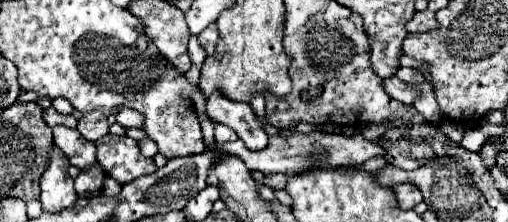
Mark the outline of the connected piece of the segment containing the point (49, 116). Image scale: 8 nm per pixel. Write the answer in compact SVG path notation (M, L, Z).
M52 106L43 111L44 120L51 128L57 125L76 128L76 118L74 118L74 116L60 114Z

